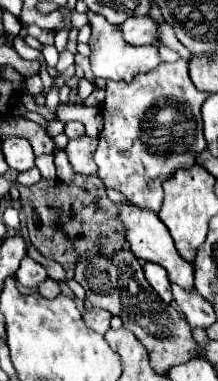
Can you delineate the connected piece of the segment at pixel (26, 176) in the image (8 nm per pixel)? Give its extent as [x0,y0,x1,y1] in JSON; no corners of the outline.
[17,167,41,186]

